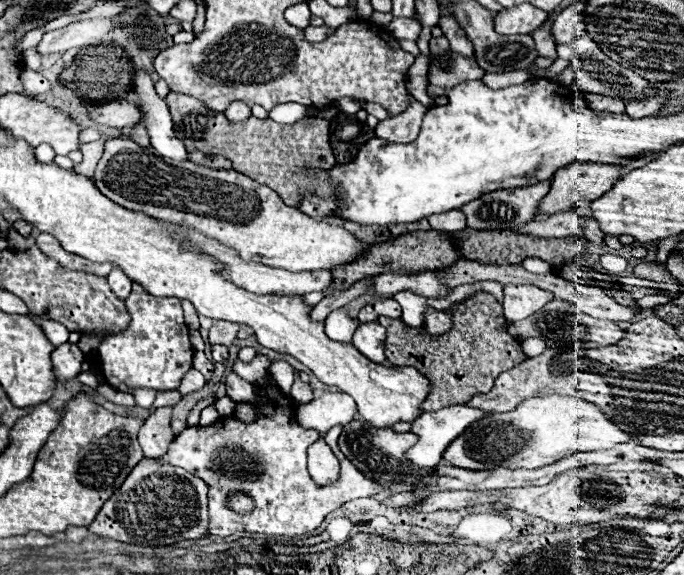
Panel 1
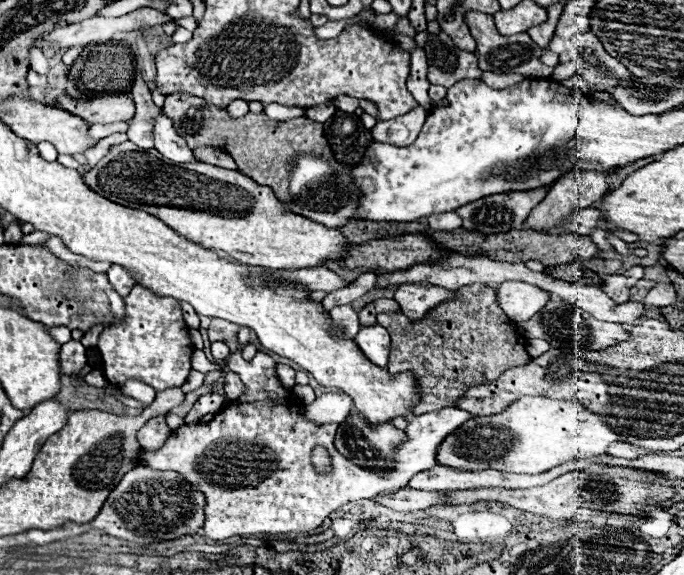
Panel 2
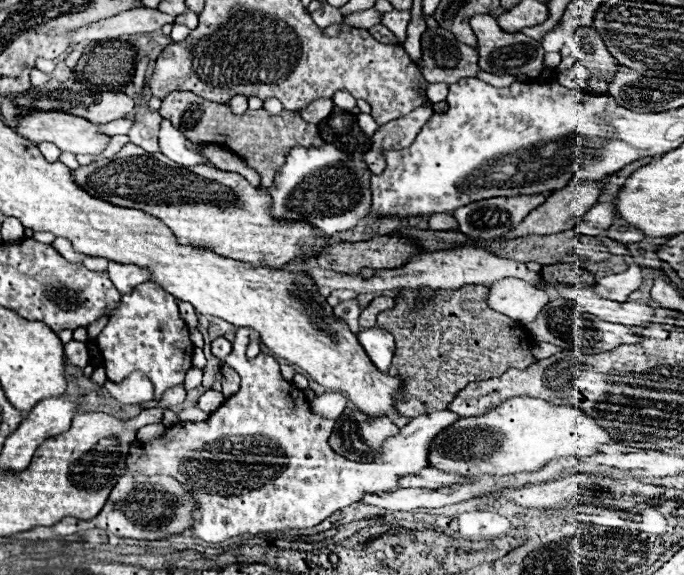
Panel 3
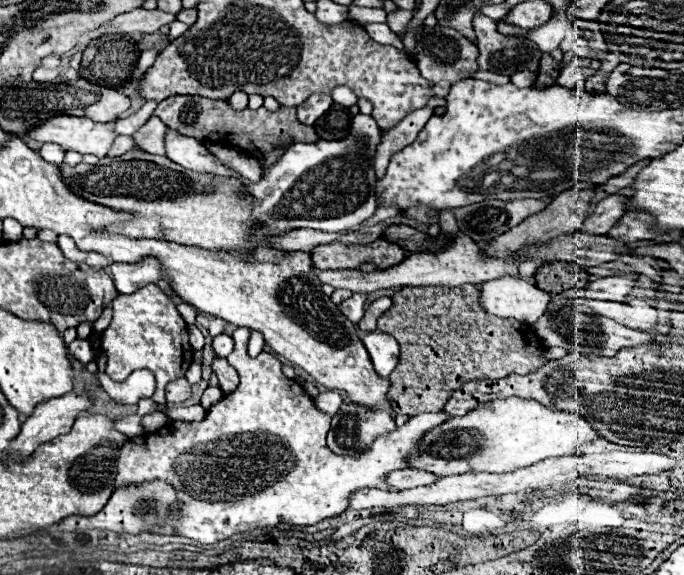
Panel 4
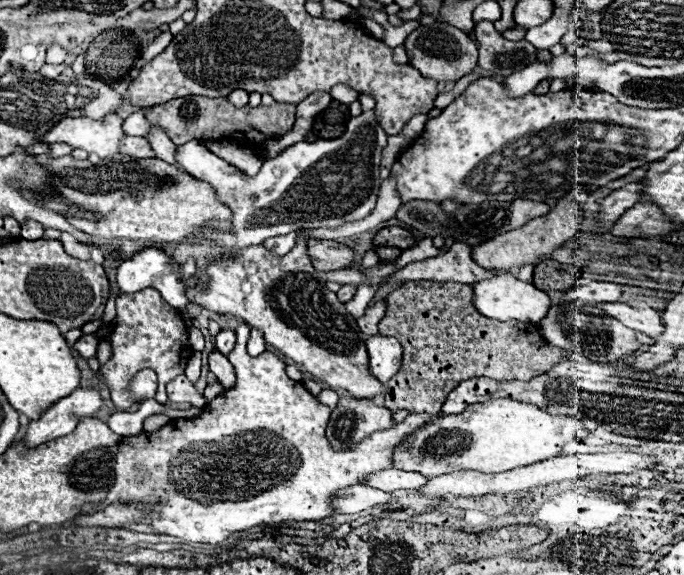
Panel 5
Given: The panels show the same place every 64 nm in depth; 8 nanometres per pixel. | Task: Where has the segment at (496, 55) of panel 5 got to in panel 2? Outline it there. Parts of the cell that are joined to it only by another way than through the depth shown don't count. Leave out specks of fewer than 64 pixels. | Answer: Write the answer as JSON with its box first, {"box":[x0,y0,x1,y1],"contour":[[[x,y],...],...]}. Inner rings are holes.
{"box":[464,12,552,78],"contour":[[[466,12],[464,16],[472,38],[476,40],[476,56],[480,60],[480,70],[484,72],[496,72],[496,74],[522,74],[526,78],[548,78],[552,74],[552,68],[544,66],[540,62],[540,56],[544,54],[542,48],[538,48],[536,52],[536,44],[534,40],[530,40],[530,36],[518,34],[518,36],[502,36],[498,34],[496,26],[494,26],[494,18],[492,14],[484,14],[484,12]]]}

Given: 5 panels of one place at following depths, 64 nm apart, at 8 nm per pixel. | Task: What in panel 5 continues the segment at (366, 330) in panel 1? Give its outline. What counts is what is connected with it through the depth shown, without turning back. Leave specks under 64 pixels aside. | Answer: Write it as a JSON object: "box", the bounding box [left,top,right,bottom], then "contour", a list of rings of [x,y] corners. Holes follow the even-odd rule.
{"box":[366,334,402,384],"contour":[[[374,334],[366,340],[368,356],[370,356],[370,370],[372,374],[386,384],[402,366],[402,346],[394,338],[386,338],[380,334]]]}

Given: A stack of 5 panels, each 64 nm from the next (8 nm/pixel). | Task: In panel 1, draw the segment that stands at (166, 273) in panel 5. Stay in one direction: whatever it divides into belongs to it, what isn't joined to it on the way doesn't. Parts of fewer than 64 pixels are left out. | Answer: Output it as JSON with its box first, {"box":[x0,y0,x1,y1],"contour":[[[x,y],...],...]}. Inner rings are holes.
{"box":[108,268,132,300],"contour":[[[114,268],[110,274],[108,274],[108,286],[110,290],[120,298],[120,300],[126,300],[126,296],[130,294],[130,286],[132,286],[132,280],[120,270],[120,268]]]}

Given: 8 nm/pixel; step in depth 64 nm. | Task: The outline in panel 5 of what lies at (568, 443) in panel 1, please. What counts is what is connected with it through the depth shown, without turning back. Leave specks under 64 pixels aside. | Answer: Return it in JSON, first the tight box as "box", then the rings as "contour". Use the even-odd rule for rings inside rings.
{"box":[394,398,590,478],"contour":[[[498,398],[472,404],[462,414],[432,420],[408,436],[394,452],[394,468],[420,472],[428,478],[460,470],[498,474],[560,456],[568,442],[584,434],[588,436],[590,432],[578,418],[552,416],[534,404]]]}

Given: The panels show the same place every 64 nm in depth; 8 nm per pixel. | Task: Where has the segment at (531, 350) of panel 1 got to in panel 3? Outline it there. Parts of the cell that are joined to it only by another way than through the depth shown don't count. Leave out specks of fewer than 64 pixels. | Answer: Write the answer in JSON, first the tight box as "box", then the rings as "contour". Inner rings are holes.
{"box":[532,342,560,360],"contour":[[[536,342],[532,346],[532,354],[536,360],[542,360],[542,358],[548,358],[552,354],[556,354],[560,348],[558,346],[552,346],[552,344],[546,344],[546,342]]]}

